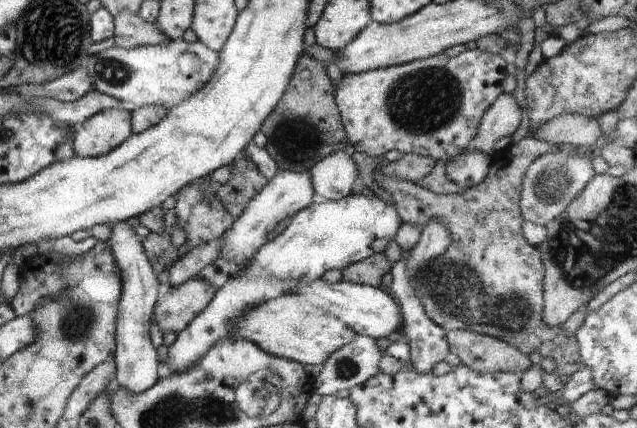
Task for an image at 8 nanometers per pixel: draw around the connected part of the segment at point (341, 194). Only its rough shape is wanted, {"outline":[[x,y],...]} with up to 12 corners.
{"outline":[[341,148],[310,168],[314,191],[330,201],[360,184]]}

